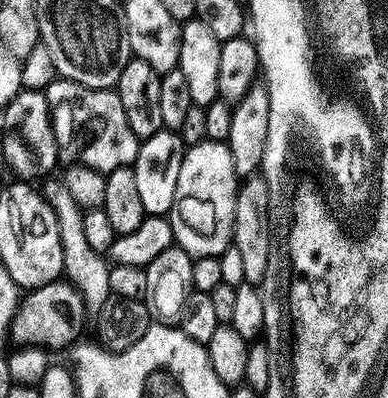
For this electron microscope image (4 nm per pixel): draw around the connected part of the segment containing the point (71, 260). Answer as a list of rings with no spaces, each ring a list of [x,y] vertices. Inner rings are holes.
[[[47,178],[41,184],[40,190],[52,205],[60,225],[60,245],[64,253],[62,269],[65,278],[80,293],[87,312],[97,313],[104,305],[104,301],[108,301],[111,297],[110,286],[108,285],[108,273],[111,264],[103,255],[96,253],[96,249],[91,249],[88,245],[87,237],[84,234],[84,221],[82,220],[84,213],[76,205],[76,201],[72,201],[72,196],[68,194],[68,189],[62,183],[61,178]]]

